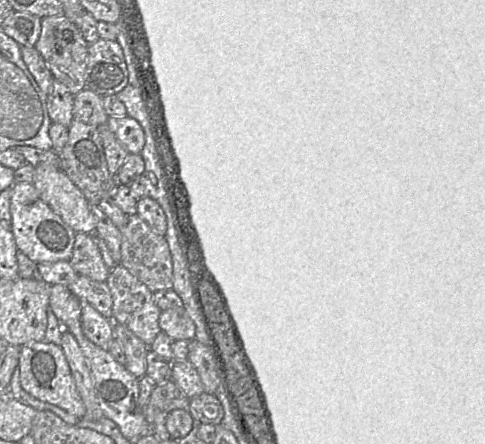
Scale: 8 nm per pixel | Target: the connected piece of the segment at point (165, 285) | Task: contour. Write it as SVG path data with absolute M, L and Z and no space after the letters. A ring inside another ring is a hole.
M137 214L128 215L126 224L119 228L122 235L121 259L119 265L155 293L172 289L173 268L169 245L164 236L155 233Z

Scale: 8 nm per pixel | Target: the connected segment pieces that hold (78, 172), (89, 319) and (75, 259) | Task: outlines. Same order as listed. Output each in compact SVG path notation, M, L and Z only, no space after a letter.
M73 119L68 129L68 139L58 154L59 167L79 188L91 205L111 198L119 182L109 172L98 127Z
M80 300L81 327L83 334L98 347L109 350L115 338L114 322L103 317L93 306Z
M76 233L69 264L78 275L106 282L111 269L103 261L93 233Z

